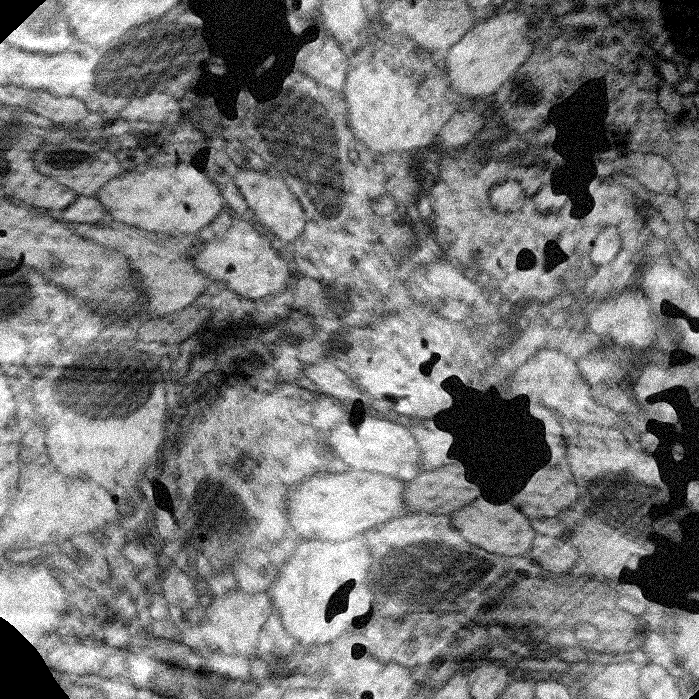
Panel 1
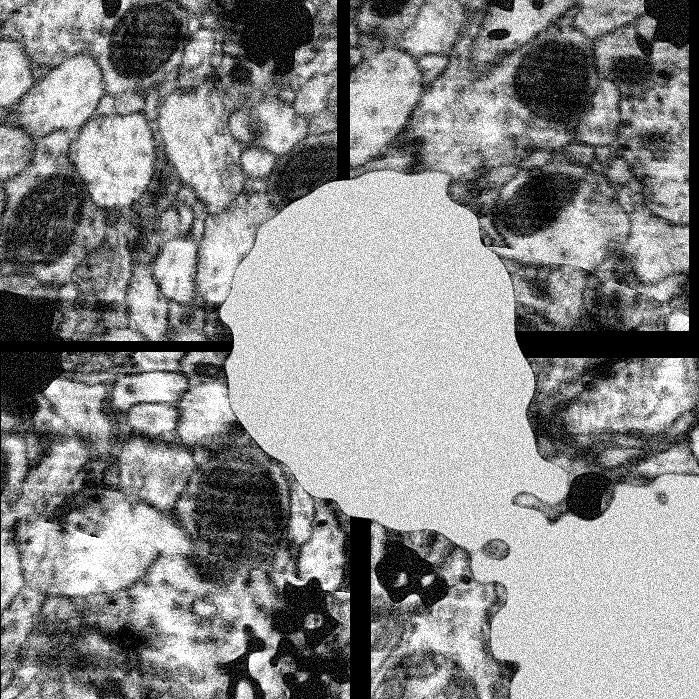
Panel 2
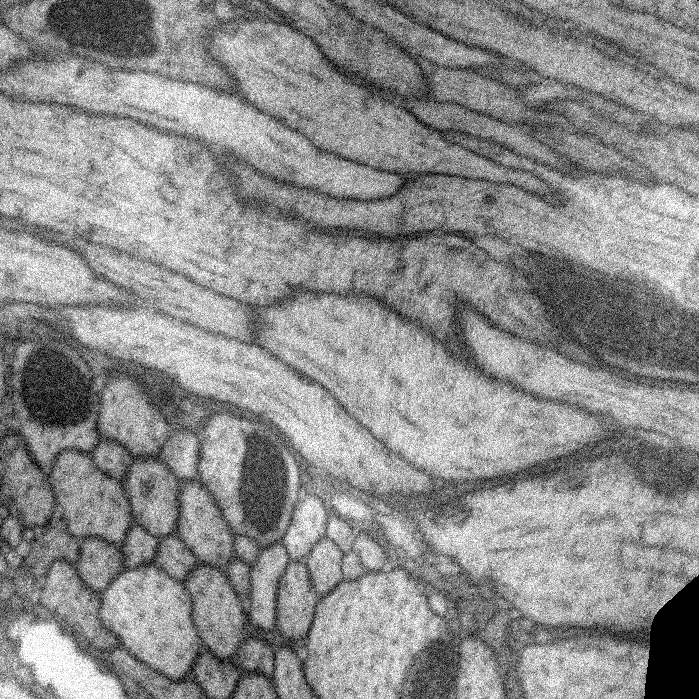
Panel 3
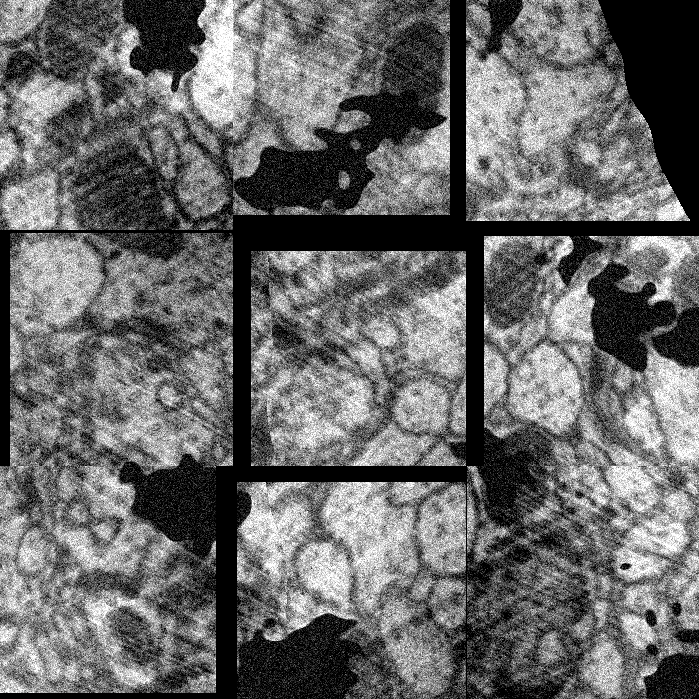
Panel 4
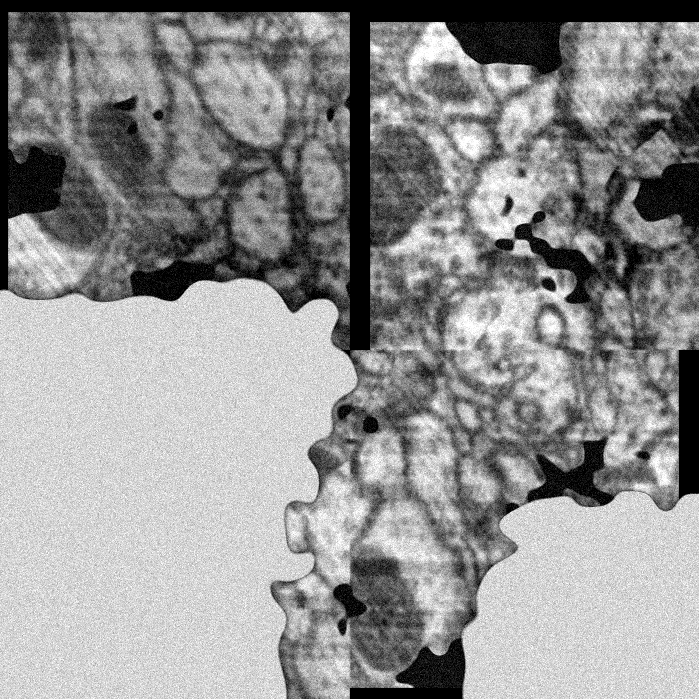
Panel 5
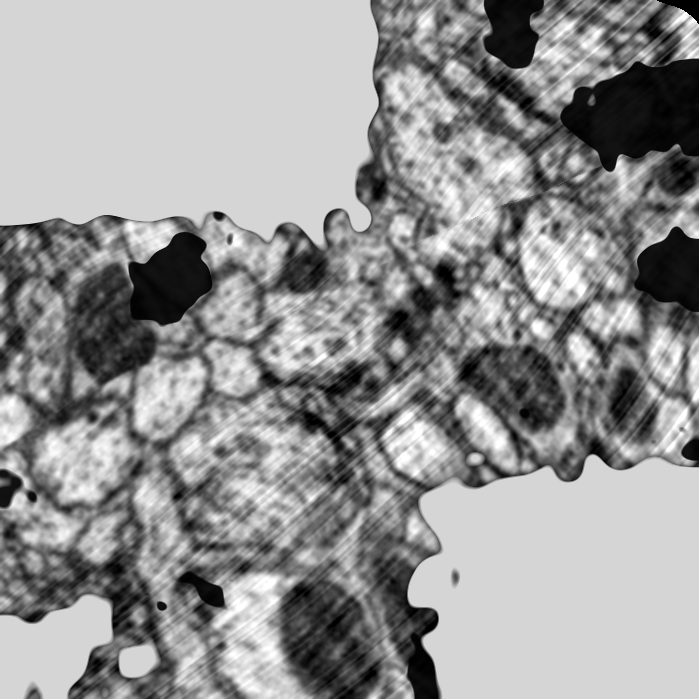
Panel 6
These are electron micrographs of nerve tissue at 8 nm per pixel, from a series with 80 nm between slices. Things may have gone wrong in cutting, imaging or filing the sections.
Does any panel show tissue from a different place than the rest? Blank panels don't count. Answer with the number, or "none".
3

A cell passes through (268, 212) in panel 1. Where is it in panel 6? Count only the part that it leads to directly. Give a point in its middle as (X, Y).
(485, 429)

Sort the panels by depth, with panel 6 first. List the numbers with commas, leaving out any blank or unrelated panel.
6, 5, 1, 4, 2

